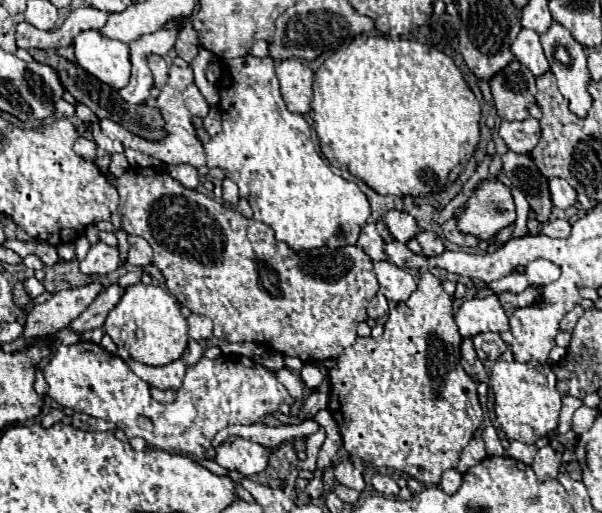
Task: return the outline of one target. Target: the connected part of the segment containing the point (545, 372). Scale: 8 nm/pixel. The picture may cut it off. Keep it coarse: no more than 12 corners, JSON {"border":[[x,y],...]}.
{"border":[[498,360],[496,422],[534,444],[558,428],[562,396],[548,366]]}

